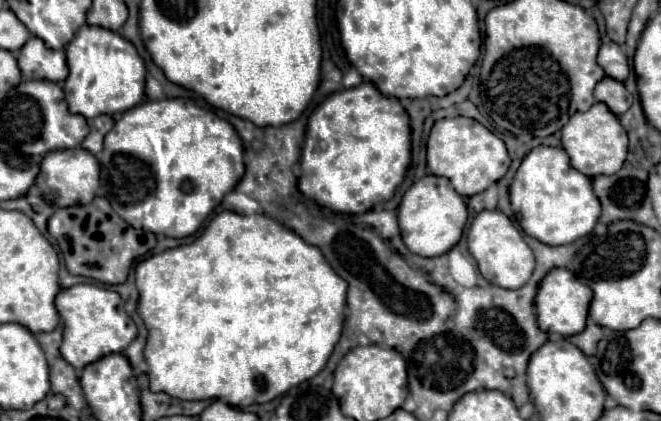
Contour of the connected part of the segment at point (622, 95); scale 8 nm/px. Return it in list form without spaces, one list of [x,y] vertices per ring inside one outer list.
[[[604,76],[604,80],[600,80],[594,88],[594,98],[598,102],[608,104],[608,108],[614,114],[624,114],[630,108],[630,94],[624,88],[624,84],[620,80],[612,80],[610,76]]]

